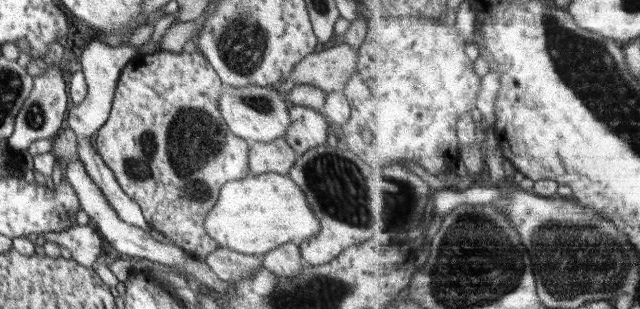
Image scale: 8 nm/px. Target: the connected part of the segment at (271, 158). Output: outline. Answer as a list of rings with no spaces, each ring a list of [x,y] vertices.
[[[284,138],[269,143],[249,141],[248,149],[252,174],[288,174],[299,156]]]

